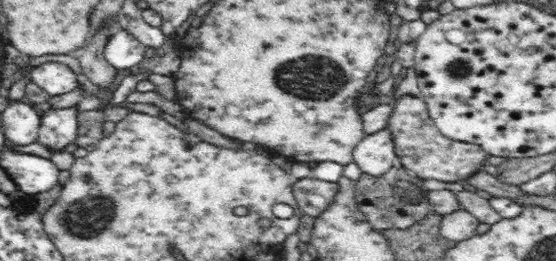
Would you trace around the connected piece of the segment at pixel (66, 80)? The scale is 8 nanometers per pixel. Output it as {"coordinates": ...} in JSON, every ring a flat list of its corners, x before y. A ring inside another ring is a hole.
{"coordinates":[[46,62,31,69,31,81,50,96,74,91,80,84,76,74,65,64]]}

